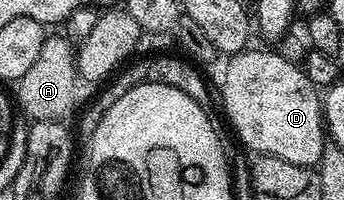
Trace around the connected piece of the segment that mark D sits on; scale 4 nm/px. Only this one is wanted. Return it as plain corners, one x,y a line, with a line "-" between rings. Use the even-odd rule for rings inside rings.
247,50
233,53
227,60
230,61
226,64
226,77
222,80
222,100
220,96
220,104
226,107
226,116
230,119
230,124
234,127
235,134
251,148
251,153
284,158
284,162
292,162
296,166
304,166
305,168
314,168
322,156
323,148
328,143
328,132
324,127
324,100
320,95
318,85
313,84
306,77
305,71
289,55
281,56
278,52
253,52
253,50

